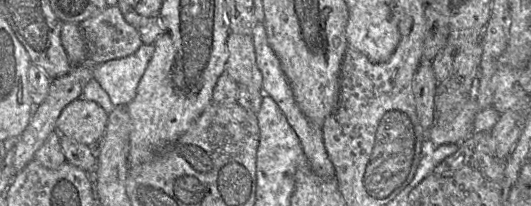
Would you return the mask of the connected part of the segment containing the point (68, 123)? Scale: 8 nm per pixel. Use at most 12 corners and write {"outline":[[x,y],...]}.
{"outline":[[81,96],[64,108],[56,130],[95,147],[108,116]]}

